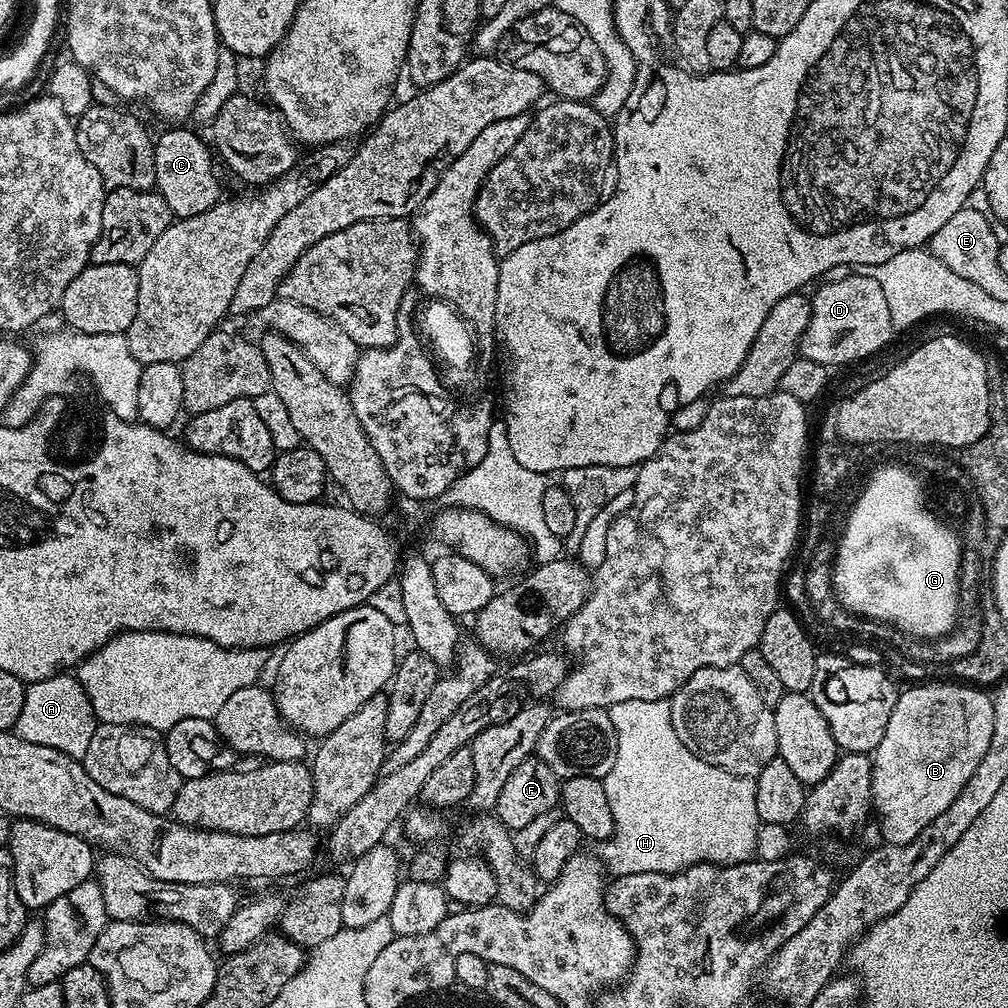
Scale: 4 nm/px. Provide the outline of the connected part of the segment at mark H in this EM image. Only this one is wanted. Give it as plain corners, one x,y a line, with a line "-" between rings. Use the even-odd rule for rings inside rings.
631,700
630,702
618,702
608,712
610,722
614,722
614,730
618,738
618,754
614,758
614,770
604,776
604,789
606,790
606,802
610,802
610,814
614,818
614,832
607,840
599,845
598,859
605,869
613,877
626,874
642,874
643,872
680,872
695,864
743,864
745,860
751,860
757,855
756,843
758,842
761,827
756,809
756,781
751,776
735,776
718,766
708,764
695,756
674,734
674,726
670,719
670,703
668,700

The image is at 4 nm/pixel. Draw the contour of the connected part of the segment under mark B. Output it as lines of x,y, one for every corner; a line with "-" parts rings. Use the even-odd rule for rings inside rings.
951,682
952,684
928,684
921,683
919,686
908,686
908,688
899,693
896,697
896,705
890,714
890,722
886,722
886,734
882,734
882,742
878,742
875,752
871,753
872,761
872,812
874,820
880,823
880,832
883,843
886,844
909,844
914,838
918,838
918,834
922,834
922,830
926,830
926,826
930,826
930,822
934,818
938,818
938,814
942,814
942,810
946,810
950,806
950,802
954,802
954,798
958,798
958,790
962,790
962,786
966,786
966,782
974,774
974,770
978,770
978,762
982,762
982,754
986,754
986,750
990,750
990,738
994,734
994,706
992,705
992,696
987,691
981,690
976,686
965,686
960,682

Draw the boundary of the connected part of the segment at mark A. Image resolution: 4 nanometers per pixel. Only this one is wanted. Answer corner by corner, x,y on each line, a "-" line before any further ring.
63,672
48,679
35,680
25,687
22,712
14,730
21,740
50,746
82,760
91,751
90,741
97,723
93,706
80,680
75,675

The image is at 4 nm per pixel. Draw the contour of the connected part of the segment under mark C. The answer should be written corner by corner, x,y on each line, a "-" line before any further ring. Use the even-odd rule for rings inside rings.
172,126
169,132
164,132
154,140
154,170
156,171
155,191
159,192
160,197
170,206
173,217
176,220
193,218
195,215
202,214
203,211
210,210
221,199
220,180
216,177
216,168
212,165
214,152
207,143
203,144
192,132
186,132
184,127

